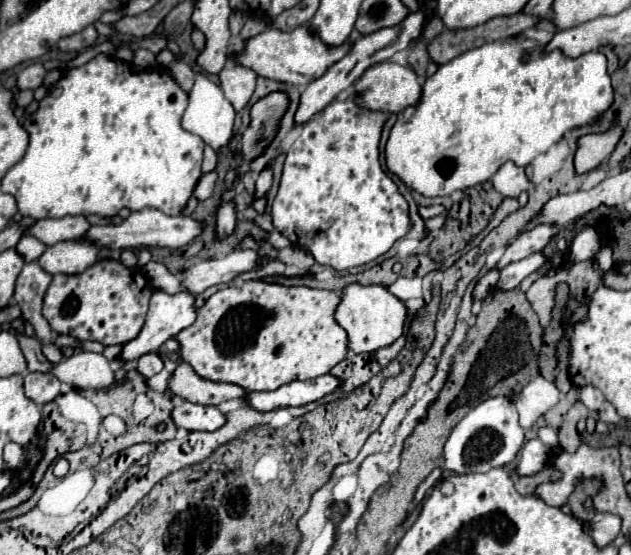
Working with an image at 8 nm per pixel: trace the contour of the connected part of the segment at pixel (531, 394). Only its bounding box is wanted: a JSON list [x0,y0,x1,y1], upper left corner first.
[515,377,557,429]

